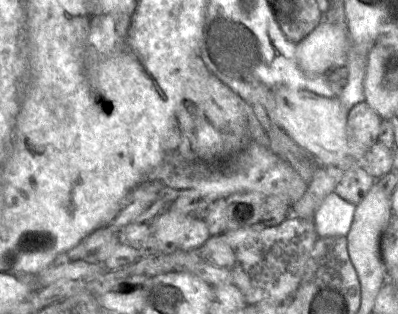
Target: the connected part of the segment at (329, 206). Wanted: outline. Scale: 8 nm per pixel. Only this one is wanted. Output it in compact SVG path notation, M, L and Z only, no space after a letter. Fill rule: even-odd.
M334 191L327 195L313 218L318 236L347 236L356 207Z

